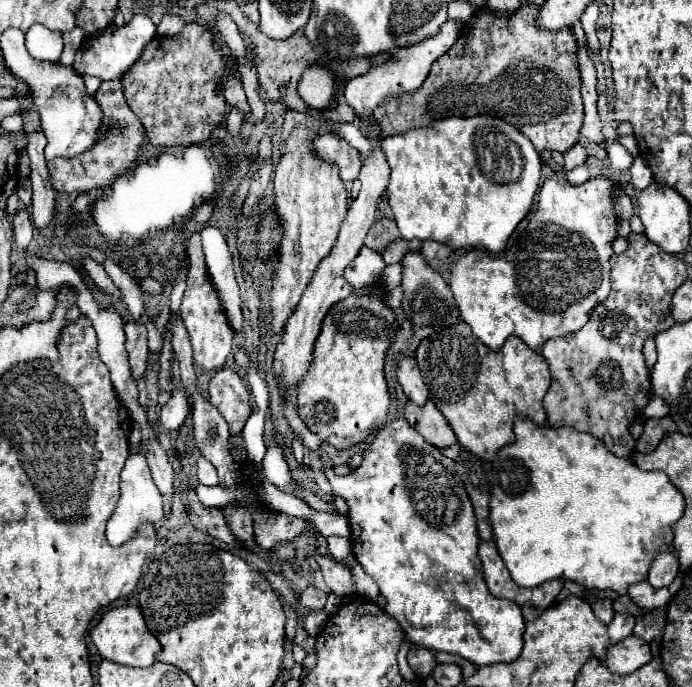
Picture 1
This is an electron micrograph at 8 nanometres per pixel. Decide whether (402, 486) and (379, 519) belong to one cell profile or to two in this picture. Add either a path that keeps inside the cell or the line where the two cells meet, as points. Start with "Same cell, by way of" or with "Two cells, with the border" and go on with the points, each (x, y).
Same cell, by way of (391, 503), (376, 517)

